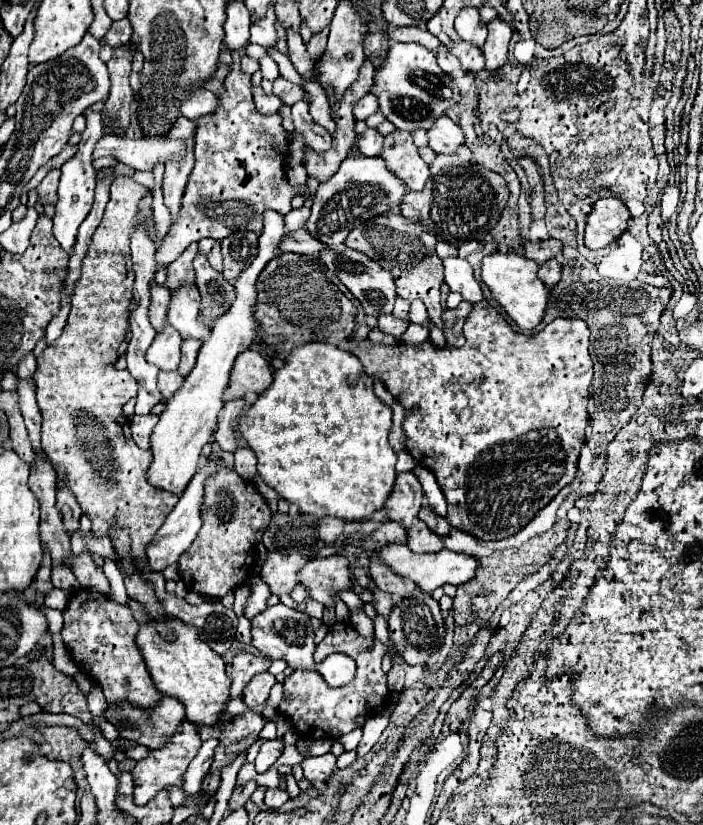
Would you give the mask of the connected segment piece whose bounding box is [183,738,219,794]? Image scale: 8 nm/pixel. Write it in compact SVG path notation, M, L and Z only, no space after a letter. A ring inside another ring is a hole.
M209 738L203 742L199 754L193 758L193 762L189 764L187 772L185 772L185 782L183 782L183 790L187 794L197 794L199 788L201 788L201 780L205 776L205 772L209 770L211 762L213 762L213 756L215 756L215 750L219 746L219 740L217 738Z

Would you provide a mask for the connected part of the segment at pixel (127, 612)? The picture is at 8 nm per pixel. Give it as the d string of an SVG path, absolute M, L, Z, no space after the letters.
M79 590L77 594L71 596L69 606L63 610L63 618L65 618L65 626L63 626L61 636L63 636L67 652L77 662L77 666L81 668L83 674L93 676L99 682L107 702L111 702L111 704L113 702L127 702L127 704L141 708L145 712L153 712L157 708L157 704L161 702L163 694L155 688L155 684L153 684L153 680L145 668L145 662L143 662L143 658L135 646L135 634L139 630L139 624L133 618L131 608L121 606L117 602L111 602L105 594L99 594L93 590Z

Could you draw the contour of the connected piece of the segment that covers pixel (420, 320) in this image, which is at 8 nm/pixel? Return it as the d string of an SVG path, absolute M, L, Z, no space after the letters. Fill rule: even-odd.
M421 300L411 302L409 318L411 318L411 322L415 322L415 324L419 324L419 326L431 328L431 318L429 318L429 312L427 312L427 308L425 308L425 304L423 304Z

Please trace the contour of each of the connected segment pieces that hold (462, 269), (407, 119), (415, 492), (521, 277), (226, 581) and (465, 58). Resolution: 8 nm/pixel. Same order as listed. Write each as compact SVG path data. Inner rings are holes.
M447 258L443 260L443 268L445 268L445 284L451 288L451 292L459 292L463 300L473 304L483 300L481 288L473 278L473 268L469 266L467 260Z
M391 44L389 56L379 68L371 90L379 96L379 110L387 116L387 120L407 132L415 132L419 128L427 130L437 116L443 116L447 108L457 106L461 100L461 90L439 68L435 54L421 48L421 44Z
M401 472L397 476L397 486L389 496L385 508L391 520L397 520L405 528L409 528L417 518L417 512L421 510L423 500L425 500L425 494L419 478L413 472Z
M491 252L481 260L481 280L489 286L493 298L499 302L499 306L505 310L505 314L521 328L521 330L533 330L547 306L549 290L545 284L537 278L537 264L525 256L519 256L515 252Z
M223 466L217 476L205 484L201 518L203 526L197 538L193 540L191 548L179 556L179 572L187 590L211 598L223 598L253 578L257 534L267 528L271 510L253 482L243 480L235 470L227 470Z
M455 42L455 44L447 46L447 48L451 50L451 54L455 54L461 60L461 68L465 72L477 76L485 68L485 64L483 64L483 52L477 46L473 46L469 42Z

